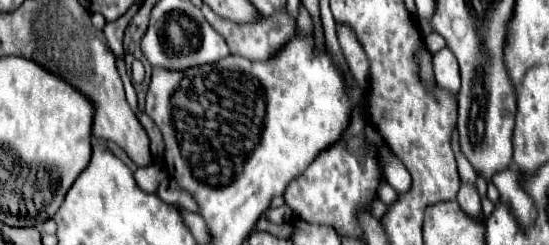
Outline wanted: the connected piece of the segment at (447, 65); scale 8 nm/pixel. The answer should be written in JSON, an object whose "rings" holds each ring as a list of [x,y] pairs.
{"rings":[[[445,47],[437,55],[433,55],[433,67],[435,67],[437,85],[447,89],[449,93],[453,93],[453,97],[457,99],[461,79],[459,79],[459,65],[457,65],[455,55]]]}

